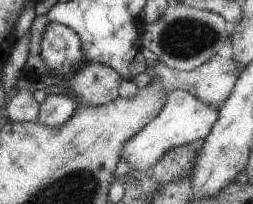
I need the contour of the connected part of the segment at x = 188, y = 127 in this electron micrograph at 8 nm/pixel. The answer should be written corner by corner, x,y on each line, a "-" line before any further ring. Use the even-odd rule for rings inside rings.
182,89
171,90
158,116
124,143
121,157
126,160
130,169
146,170
148,167
154,166
171,148
204,140
210,134
218,117
217,110
200,102
199,98
188,91

